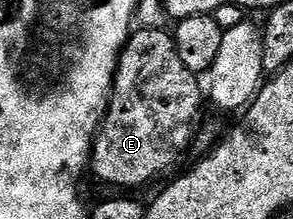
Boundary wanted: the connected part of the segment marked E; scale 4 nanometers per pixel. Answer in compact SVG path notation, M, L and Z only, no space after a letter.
M139 28L132 31L127 45L119 55L115 71L115 85L111 91L111 107L100 127L93 145L93 172L111 184L120 184L120 189L135 190L138 184L147 184L167 172L183 156L183 151L192 147L197 135L195 123L205 102L205 88L199 85L200 77L185 66L175 45L175 37L163 28Z

